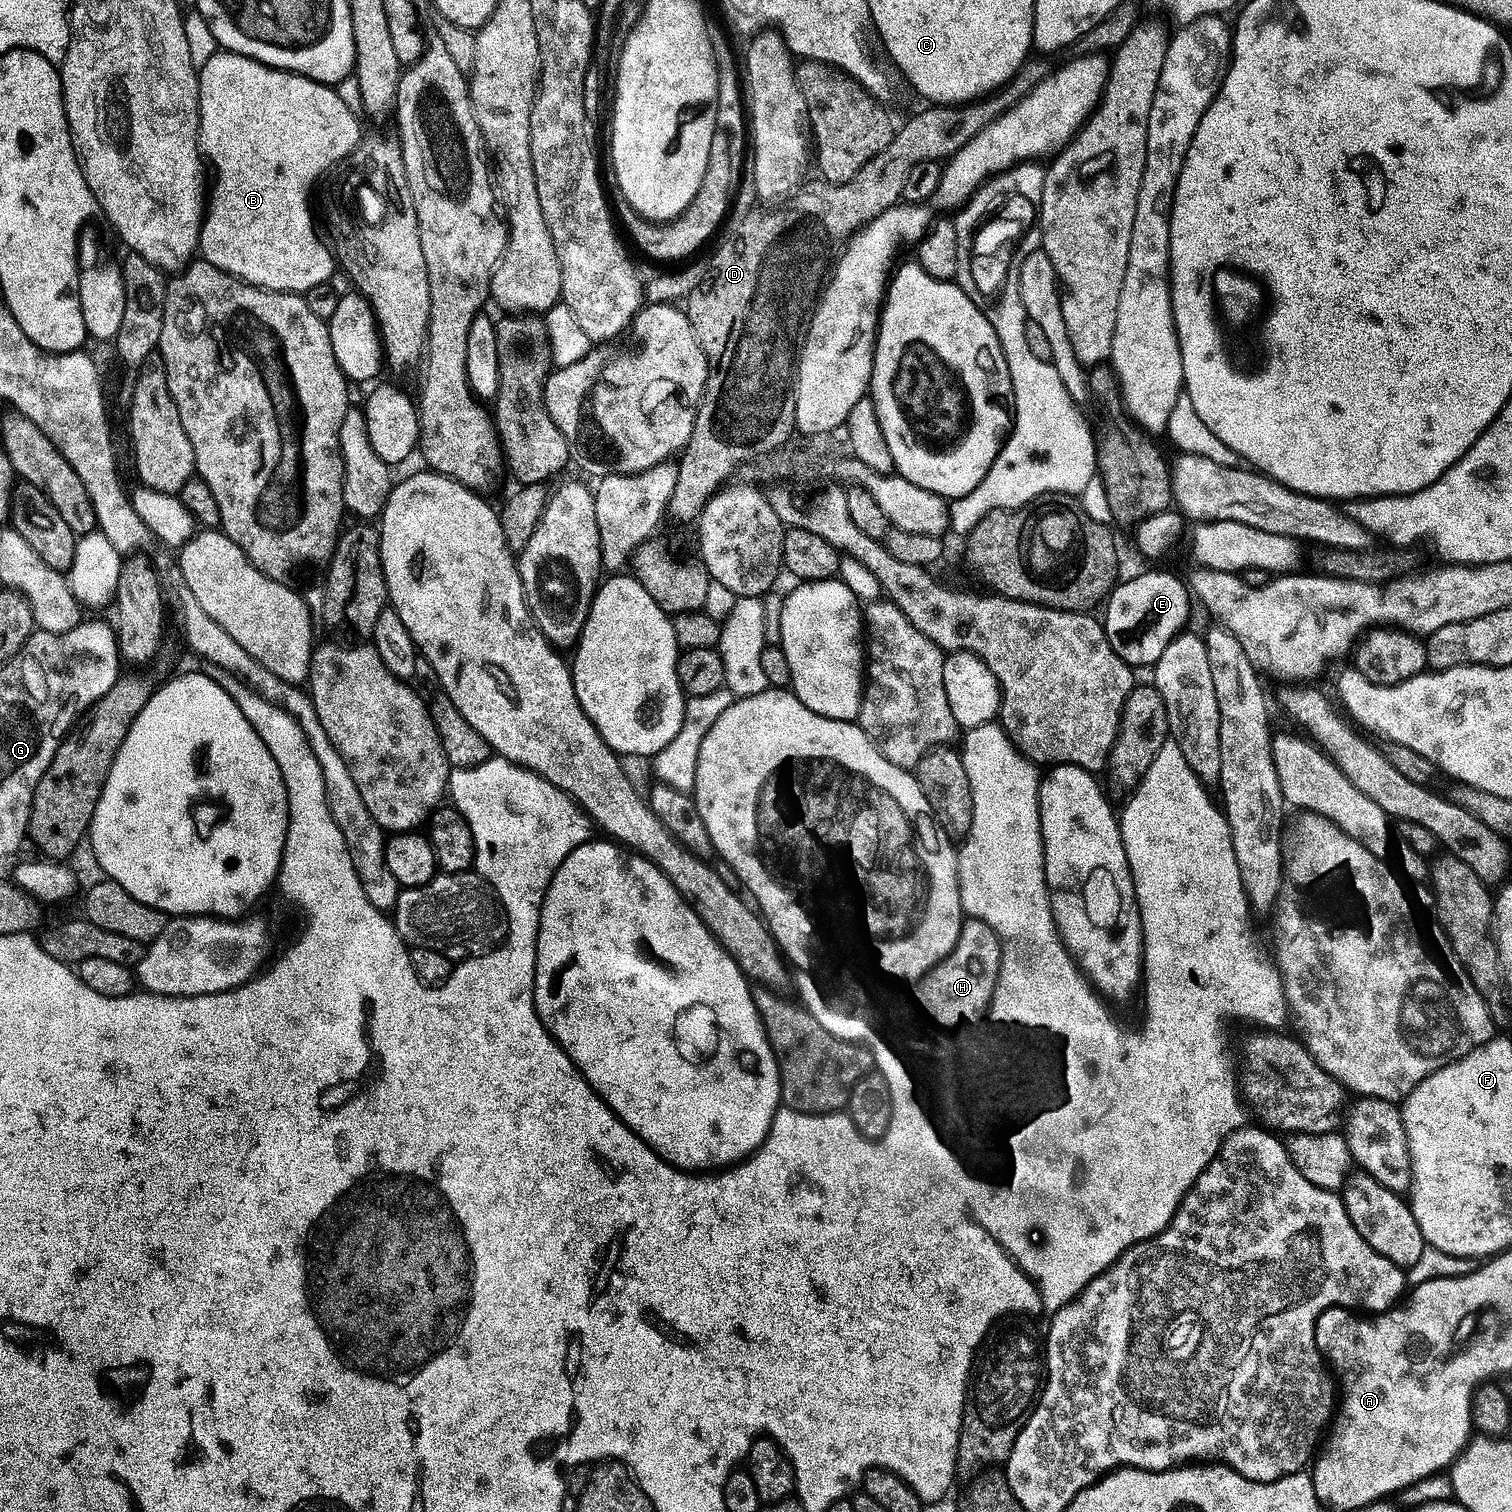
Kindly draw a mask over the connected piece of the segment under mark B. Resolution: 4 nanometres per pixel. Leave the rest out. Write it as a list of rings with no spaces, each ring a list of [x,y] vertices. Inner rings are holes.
[[[218,51],[216,56],[208,65],[199,69],[200,74],[200,150],[212,168],[216,171],[216,185],[211,185],[210,199],[206,204],[206,215],[204,217],[204,228],[200,231],[200,252],[203,259],[209,264],[218,267],[224,273],[238,277],[245,284],[254,285],[256,288],[266,289],[269,292],[288,293],[290,295],[305,295],[311,293],[312,289],[326,283],[336,272],[338,272],[338,262],[334,260],[330,252],[331,247],[318,240],[308,240],[308,236],[300,236],[300,240],[284,240],[284,236],[264,236],[264,232],[292,232],[292,224],[272,224],[272,212],[280,212],[284,204],[292,204],[296,200],[296,192],[288,188],[288,180],[292,180],[292,172],[300,168],[300,164],[312,164],[316,160],[316,172],[320,168],[331,173],[335,169],[335,164],[342,160],[347,161],[352,152],[362,139],[360,124],[356,121],[354,113],[348,109],[348,104],[339,96],[339,91],[333,90],[329,85],[320,84],[317,80],[308,80],[305,76],[298,76],[294,72],[282,72],[278,68],[270,68],[266,64],[258,64],[255,60],[249,60],[247,56],[238,56],[235,52]]]

